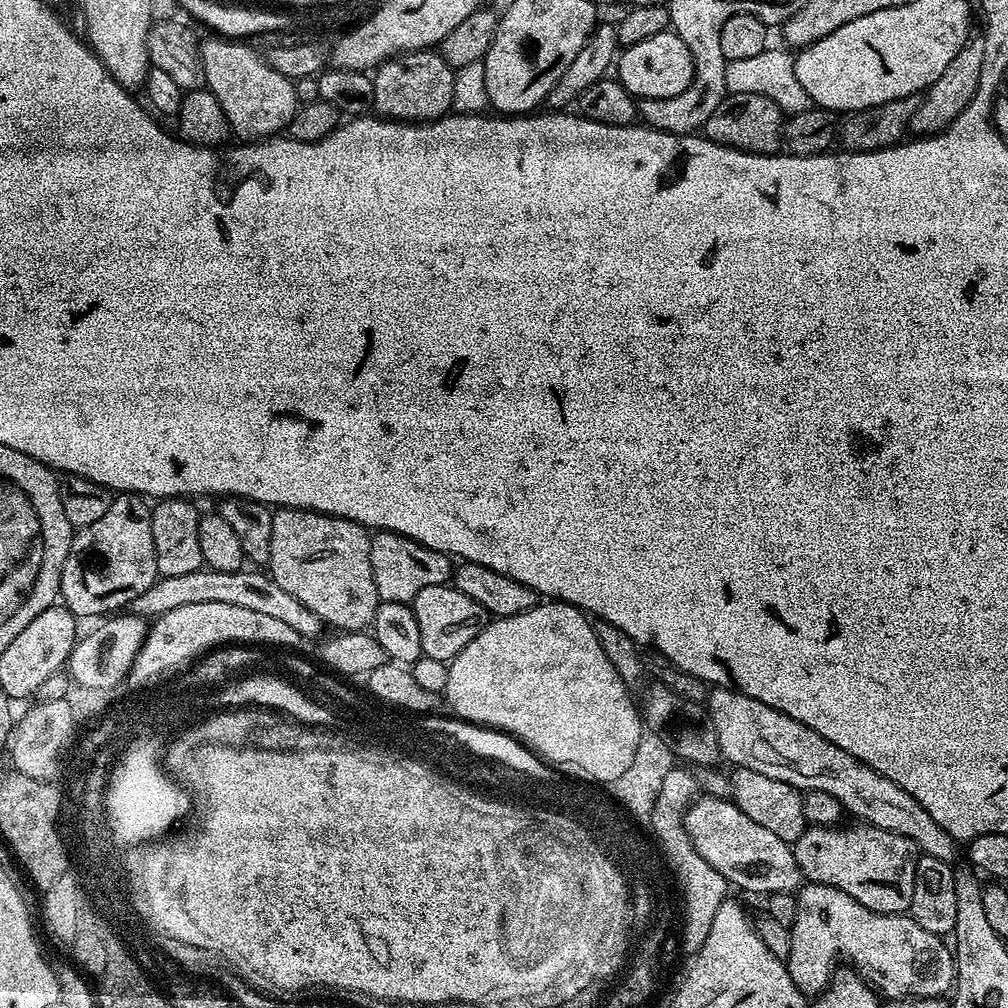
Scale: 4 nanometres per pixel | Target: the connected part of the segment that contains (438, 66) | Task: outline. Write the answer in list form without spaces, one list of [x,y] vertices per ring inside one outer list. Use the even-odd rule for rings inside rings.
[[[436,50],[406,52],[385,60],[371,73],[374,82],[373,109],[381,117],[405,122],[437,120],[453,111],[455,71]]]

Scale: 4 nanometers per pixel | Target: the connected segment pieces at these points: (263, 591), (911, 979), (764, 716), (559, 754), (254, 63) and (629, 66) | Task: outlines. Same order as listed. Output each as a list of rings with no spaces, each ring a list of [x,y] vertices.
[[[205,566],[194,570],[194,574],[181,574],[175,578],[160,576],[150,587],[142,590],[138,598],[132,600],[130,612],[136,616],[155,618],[170,610],[178,610],[178,606],[191,606],[197,602],[226,602],[230,606],[242,606],[258,614],[267,614],[269,618],[278,618],[278,622],[286,622],[286,626],[290,626],[290,630],[294,630],[301,638],[321,635],[322,622],[318,614],[306,610],[298,598],[286,594],[286,590],[282,590],[282,586],[278,586],[278,582],[274,582],[264,570],[223,572]]]
[[[805,883],[795,893],[796,913],[789,927],[790,952],[787,958],[788,973],[802,995],[815,998],[827,988],[836,971],[838,962],[843,962],[871,984],[885,1001],[931,1000],[944,998],[953,991],[956,982],[956,962],[951,947],[944,945],[941,937],[922,930],[911,915],[899,912],[875,912],[842,890],[825,884]]]
[[[715,687],[709,693],[706,710],[718,737],[720,755],[732,766],[758,770],[758,774],[766,774],[766,778],[778,778],[778,782],[793,784],[801,790],[834,794],[841,809],[845,813],[853,812],[857,821],[910,838],[925,856],[933,856],[947,864],[955,861],[957,841],[946,834],[902,786],[894,786],[890,778],[858,762],[854,754],[838,750],[834,742],[826,742],[826,738],[810,730],[810,726],[794,722],[794,718],[766,706],[766,702],[758,702],[732,688]]]
[[[538,602],[530,610],[513,616],[501,616],[493,619],[480,631],[478,638],[470,642],[468,651],[460,652],[448,664],[448,677],[446,678],[446,690],[443,695],[448,699],[452,707],[451,715],[469,724],[477,724],[497,732],[508,733],[516,740],[523,742],[544,760],[560,760],[560,765],[568,768],[568,772],[576,772],[576,776],[596,776],[596,780],[612,780],[612,776],[620,776],[624,768],[628,768],[632,760],[632,748],[638,749],[639,740],[642,735],[642,712],[639,707],[632,705],[632,696],[629,685],[624,683],[621,676],[616,675],[614,666],[610,666],[610,658],[602,651],[598,643],[596,629],[593,621],[583,616],[580,609],[573,604],[562,604],[559,602]]]
[[[213,38],[200,45],[205,68],[205,85],[226,110],[233,133],[248,142],[283,133],[298,107],[295,83],[274,70],[251,48],[248,42]]]
[[[667,30],[654,34],[653,37],[627,45],[619,53],[614,64],[614,72],[621,86],[640,100],[654,98],[674,98],[674,94],[682,94],[686,86],[690,86],[690,78],[694,74],[694,52],[688,49],[689,41],[685,37]]]

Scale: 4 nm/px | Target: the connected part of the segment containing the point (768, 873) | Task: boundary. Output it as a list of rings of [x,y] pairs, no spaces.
[[[715,796],[699,797],[693,801],[685,813],[685,828],[688,837],[691,838],[691,844],[698,854],[709,862],[714,870],[718,870],[718,874],[722,874],[722,878],[726,878],[733,889],[741,888],[744,892],[771,894],[774,892],[795,893],[801,887],[800,867],[798,862],[794,862],[792,845],[787,844],[782,838],[778,838],[778,834],[772,833],[771,830],[758,826],[758,822],[746,818],[746,814],[742,814],[742,810],[738,810],[736,804],[726,803]]]

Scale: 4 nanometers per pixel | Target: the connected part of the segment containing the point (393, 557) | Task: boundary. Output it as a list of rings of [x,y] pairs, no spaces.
[[[376,532],[372,536],[370,566],[374,570],[374,586],[381,601],[406,605],[411,605],[418,590],[449,583],[454,576],[454,564],[449,557],[443,556],[438,550],[430,550],[430,546],[422,546],[393,532]]]

